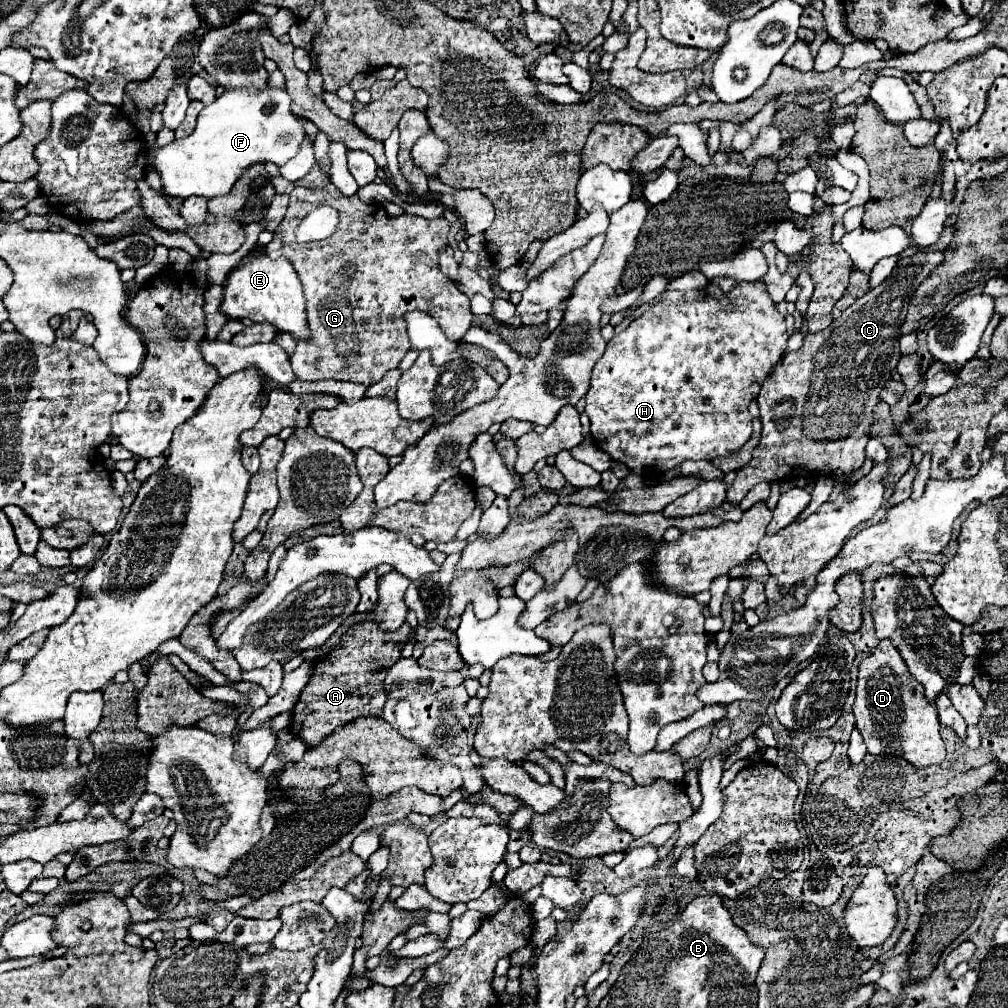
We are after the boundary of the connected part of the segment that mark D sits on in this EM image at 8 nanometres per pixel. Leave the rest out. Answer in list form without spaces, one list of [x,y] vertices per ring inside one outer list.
[[[887,639],[881,641],[881,645],[859,665],[853,715],[855,729],[865,739],[871,755],[903,757],[915,767],[931,767],[943,761],[943,739],[939,735],[937,711],[933,703],[927,703],[923,685],[917,679],[911,679],[903,657]]]

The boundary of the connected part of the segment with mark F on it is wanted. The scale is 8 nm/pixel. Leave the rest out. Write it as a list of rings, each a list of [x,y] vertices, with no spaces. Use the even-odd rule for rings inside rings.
[[[267,85],[265,89],[225,89],[221,97],[217,97],[211,105],[203,109],[197,117],[197,127],[191,137],[175,139],[165,147],[157,147],[155,143],[151,149],[155,151],[155,165],[157,173],[161,175],[163,193],[175,199],[187,199],[191,195],[203,195],[207,199],[217,195],[227,195],[235,181],[255,163],[275,163],[285,165],[291,157],[297,155],[301,143],[307,139],[303,121],[291,113],[291,97],[285,89]]]

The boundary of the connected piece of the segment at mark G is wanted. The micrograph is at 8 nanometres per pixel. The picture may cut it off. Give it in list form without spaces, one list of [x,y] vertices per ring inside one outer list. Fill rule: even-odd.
[[[331,183],[321,189],[305,189],[295,187],[291,193],[289,209],[285,219],[273,233],[273,241],[265,247],[265,253],[271,259],[279,255],[287,257],[305,289],[307,299],[307,319],[311,327],[311,343],[297,343],[295,355],[291,355],[291,365],[301,381],[321,381],[321,379],[335,379],[335,381],[353,381],[365,387],[375,385],[387,371],[395,369],[401,359],[411,349],[409,337],[405,333],[403,311],[421,309],[427,311],[433,319],[439,321],[443,333],[451,341],[461,341],[467,329],[473,325],[471,301],[463,295],[457,285],[445,277],[439,269],[439,249],[447,245],[449,223],[441,219],[425,219],[417,215],[403,213],[399,217],[389,217],[383,205],[369,203],[365,205],[359,201],[357,195],[347,199],[339,195],[339,189]],[[319,205],[331,205],[339,213],[339,225],[335,231],[335,241],[315,241],[315,243],[299,243],[295,237],[295,227],[303,221],[303,217]]]

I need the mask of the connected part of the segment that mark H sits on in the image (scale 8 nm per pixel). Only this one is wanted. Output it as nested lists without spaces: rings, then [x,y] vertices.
[[[743,283],[735,287],[729,295],[721,293],[717,287],[709,285],[705,291],[667,291],[667,297],[653,305],[647,313],[643,313],[639,319],[635,319],[623,333],[615,335],[607,343],[605,355],[595,363],[593,377],[591,377],[591,389],[585,395],[585,413],[591,419],[591,437],[595,445],[609,453],[613,461],[625,463],[633,473],[645,475],[645,473],[663,473],[673,467],[677,467],[685,459],[705,459],[713,461],[715,457],[725,457],[729,453],[735,453],[741,449],[747,439],[751,437],[751,413],[747,411],[749,403],[759,395],[759,389],[763,385],[763,379],[771,373],[771,369],[777,365],[777,361],[783,357],[785,347],[787,347],[787,327],[785,327],[785,317],[779,315],[775,303],[767,295],[761,283]]]

